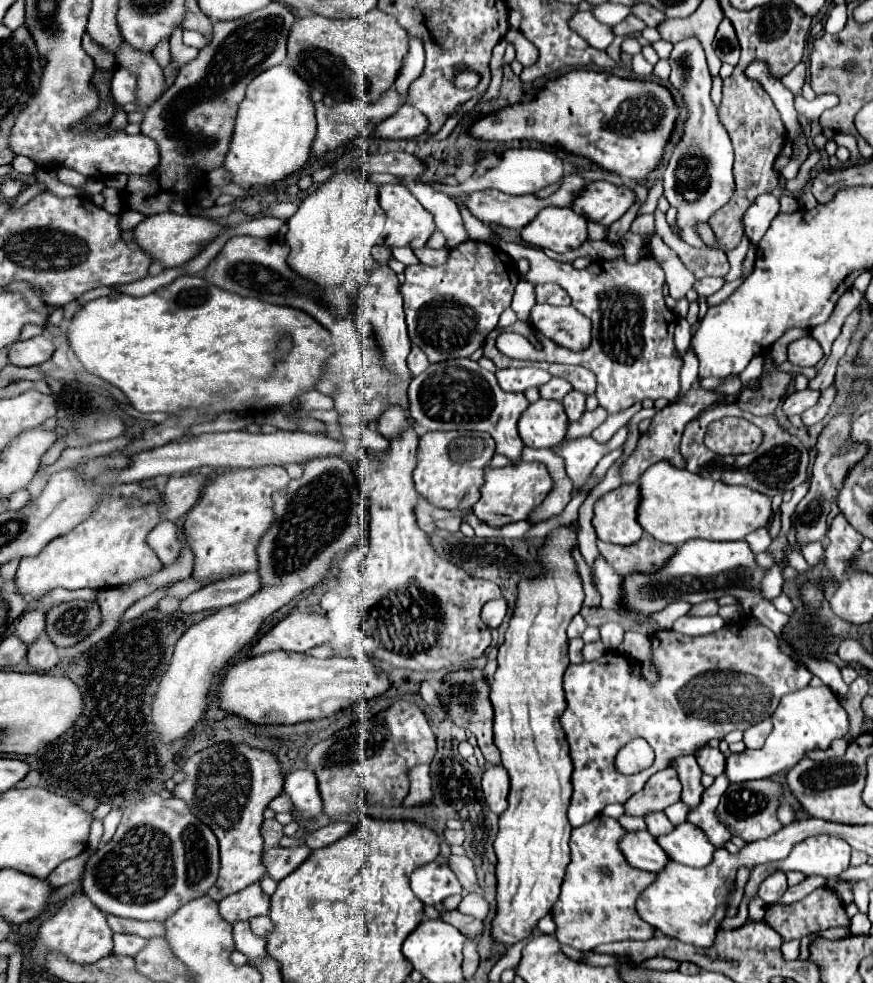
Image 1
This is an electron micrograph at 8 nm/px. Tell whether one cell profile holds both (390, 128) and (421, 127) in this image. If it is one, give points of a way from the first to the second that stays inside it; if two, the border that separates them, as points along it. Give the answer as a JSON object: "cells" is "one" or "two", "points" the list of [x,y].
{"cells":"one","points":[[394,124]]}

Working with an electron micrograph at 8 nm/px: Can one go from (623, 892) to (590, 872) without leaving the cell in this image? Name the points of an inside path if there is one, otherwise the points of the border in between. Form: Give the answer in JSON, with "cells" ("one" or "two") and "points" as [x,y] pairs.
{"cells":"one","points":[[602,901]]}

